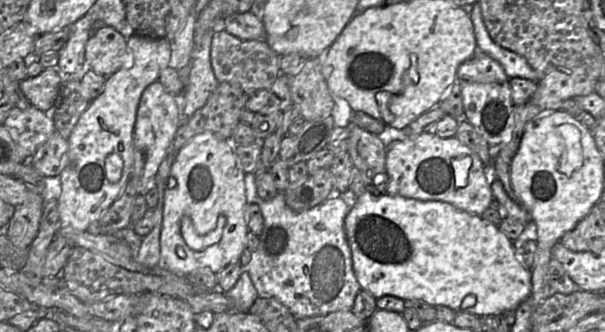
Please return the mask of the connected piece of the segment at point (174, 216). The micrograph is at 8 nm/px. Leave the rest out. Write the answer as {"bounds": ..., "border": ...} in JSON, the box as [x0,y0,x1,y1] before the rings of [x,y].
{"bounds":[158,131,249,276],"border":[[[206,131],[194,136],[186,143],[178,152],[170,169],[164,193],[163,207],[163,223],[160,234],[160,263],[158,266],[165,268],[178,275],[186,276],[198,268],[209,268],[214,273],[217,273],[230,263],[239,262],[242,252],[247,244],[247,234],[249,228],[247,226],[247,198],[245,187],[245,172],[235,154],[224,139],[218,138],[212,132]]]}

